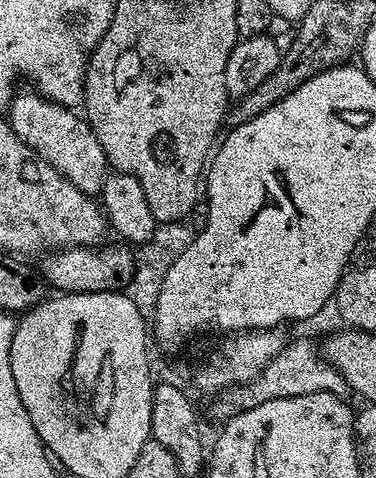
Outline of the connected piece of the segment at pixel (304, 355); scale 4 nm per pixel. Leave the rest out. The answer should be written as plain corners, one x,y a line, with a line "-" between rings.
299,339
288,342
273,361
253,381
242,383
236,387
226,388
214,396
215,411
220,415
220,420
232,419
235,415
245,413
265,401
277,401
281,397
305,397
309,393
333,393
340,397
348,394
347,382
341,377
341,373
323,358
320,348
315,347
307,339

